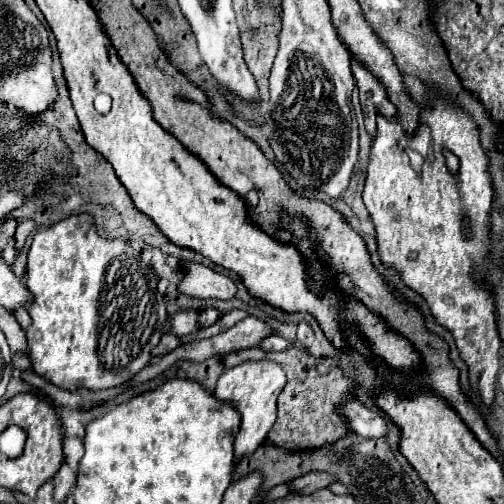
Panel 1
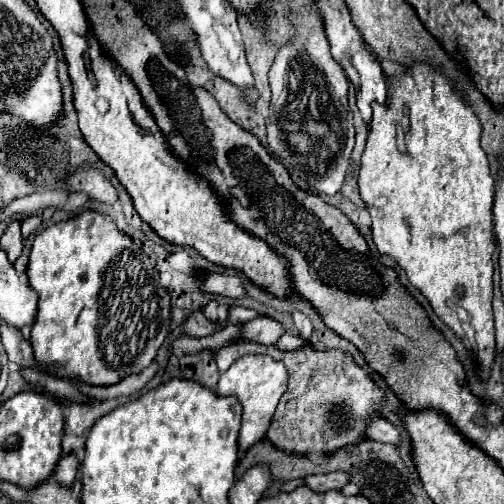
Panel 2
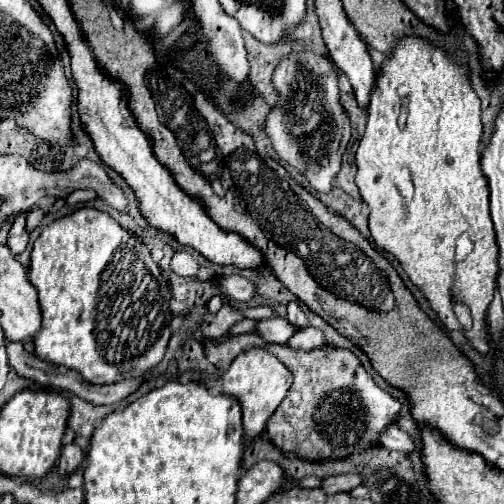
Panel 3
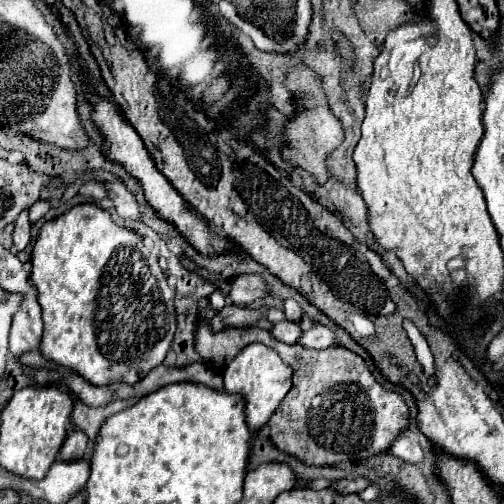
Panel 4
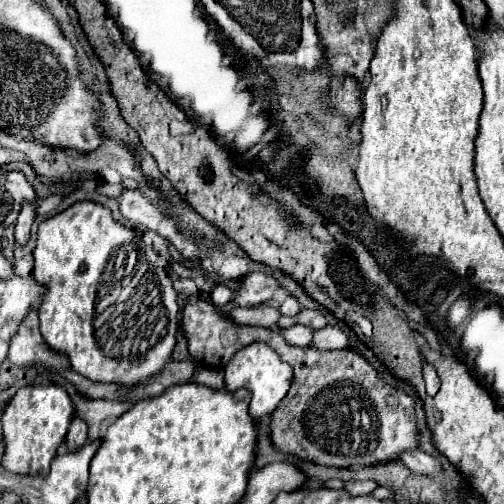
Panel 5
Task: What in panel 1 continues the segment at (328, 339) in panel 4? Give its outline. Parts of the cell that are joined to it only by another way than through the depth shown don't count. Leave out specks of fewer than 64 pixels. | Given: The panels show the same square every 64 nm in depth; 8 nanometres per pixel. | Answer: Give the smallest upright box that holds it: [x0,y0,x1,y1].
[260,334,292,350]

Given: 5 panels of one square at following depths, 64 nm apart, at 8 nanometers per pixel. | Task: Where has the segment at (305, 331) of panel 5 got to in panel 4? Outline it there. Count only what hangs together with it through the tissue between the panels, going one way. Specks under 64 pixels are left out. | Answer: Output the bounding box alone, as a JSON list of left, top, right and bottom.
[270,320,302,344]

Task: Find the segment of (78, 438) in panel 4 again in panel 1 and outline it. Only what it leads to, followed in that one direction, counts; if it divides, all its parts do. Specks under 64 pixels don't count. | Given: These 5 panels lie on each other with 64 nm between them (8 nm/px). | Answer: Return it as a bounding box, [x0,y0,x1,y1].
[54,460,76,502]

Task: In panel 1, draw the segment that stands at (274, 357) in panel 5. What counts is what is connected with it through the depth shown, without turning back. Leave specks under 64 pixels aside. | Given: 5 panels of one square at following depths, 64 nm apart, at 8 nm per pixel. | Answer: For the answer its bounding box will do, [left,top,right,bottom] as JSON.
[214,360,286,458]

